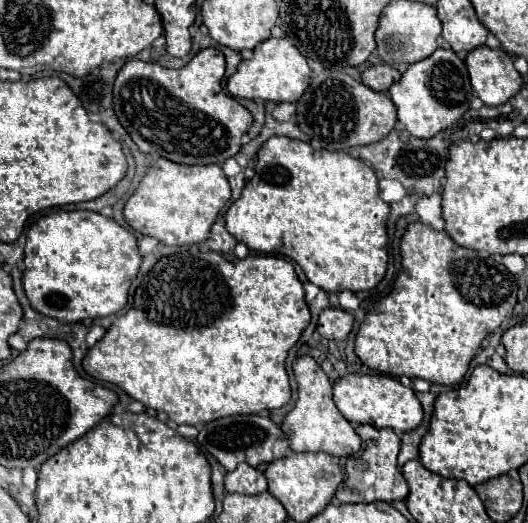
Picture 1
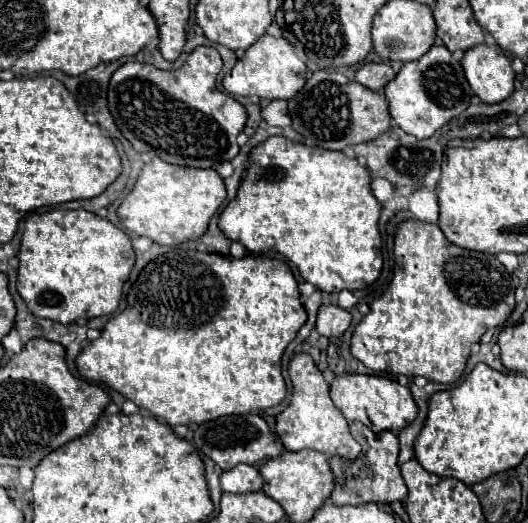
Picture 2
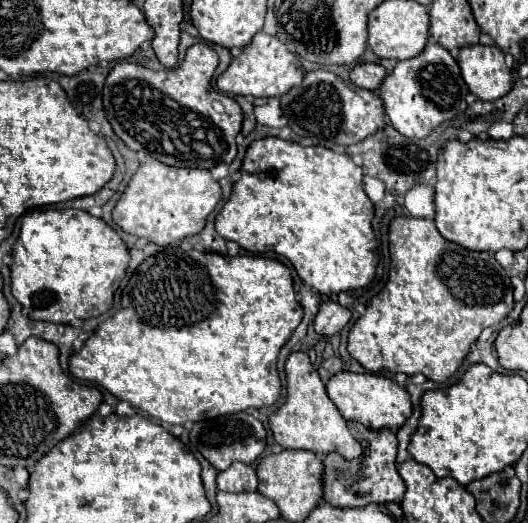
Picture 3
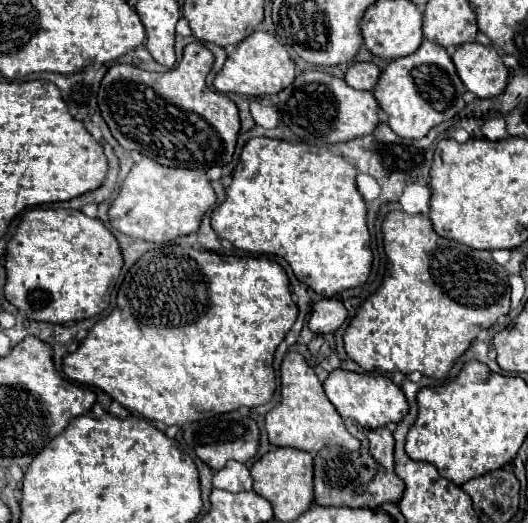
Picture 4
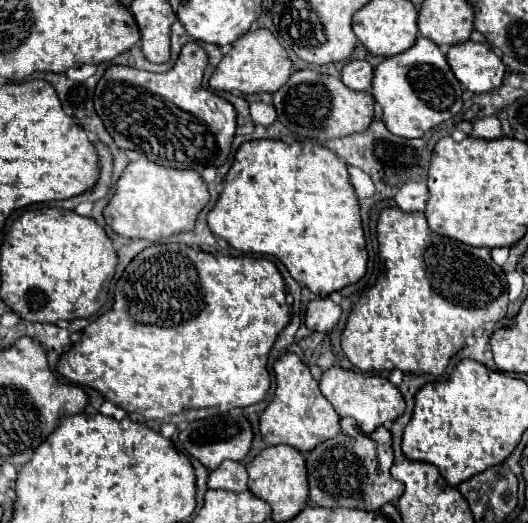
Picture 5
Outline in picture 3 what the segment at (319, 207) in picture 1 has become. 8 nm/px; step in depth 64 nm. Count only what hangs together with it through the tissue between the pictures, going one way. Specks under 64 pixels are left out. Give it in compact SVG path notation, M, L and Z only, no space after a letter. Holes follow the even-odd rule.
M262 138L250 144L240 168L242 178L234 184L230 200L216 216L216 230L226 240L238 242L254 254L276 252L292 262L306 286L324 296L356 290L376 276L378 254L372 228L374 204L364 192L362 168L350 156L322 146L300 146L282 138Z

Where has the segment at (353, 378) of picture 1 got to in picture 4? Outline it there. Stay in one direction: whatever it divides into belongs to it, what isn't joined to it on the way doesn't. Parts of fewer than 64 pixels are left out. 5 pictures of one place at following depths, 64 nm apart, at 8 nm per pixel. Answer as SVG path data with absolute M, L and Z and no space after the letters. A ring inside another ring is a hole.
M332 370L324 382L324 392L342 418L352 418L364 428L380 428L398 424L408 414L408 400L400 386L382 374L356 374L348 370Z

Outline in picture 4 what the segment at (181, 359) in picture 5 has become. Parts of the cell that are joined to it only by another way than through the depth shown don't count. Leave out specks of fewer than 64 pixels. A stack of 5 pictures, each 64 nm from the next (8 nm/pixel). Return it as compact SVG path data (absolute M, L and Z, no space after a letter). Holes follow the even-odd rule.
M168 244L160 250L146 252L126 274L120 290L118 290L118 308L110 312L106 318L98 320L94 328L88 332L86 340L80 344L80 348L64 358L64 374L76 382L90 384L96 388L102 388L112 396L112 400L120 402L132 412L138 412L146 420L164 420L166 426L182 426L186 422L202 420L208 416L218 416L224 412L238 410L242 406L254 408L260 404L266 404L272 400L276 392L276 374L274 374L274 352L278 344L284 340L284 336L290 332L292 324L298 318L298 306L292 300L288 274L284 268L266 256L226 256L216 254L208 250L194 250L186 244ZM156 396L164 396L164 406L156 406Z

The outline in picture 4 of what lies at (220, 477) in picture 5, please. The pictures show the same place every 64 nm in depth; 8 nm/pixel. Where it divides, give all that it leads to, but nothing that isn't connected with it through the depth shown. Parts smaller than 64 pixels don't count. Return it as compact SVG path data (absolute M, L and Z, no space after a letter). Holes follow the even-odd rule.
M230 460L222 470L218 470L214 474L212 484L214 484L214 488L220 488L220 490L242 492L242 490L252 490L254 480L252 480L252 474L246 464Z

